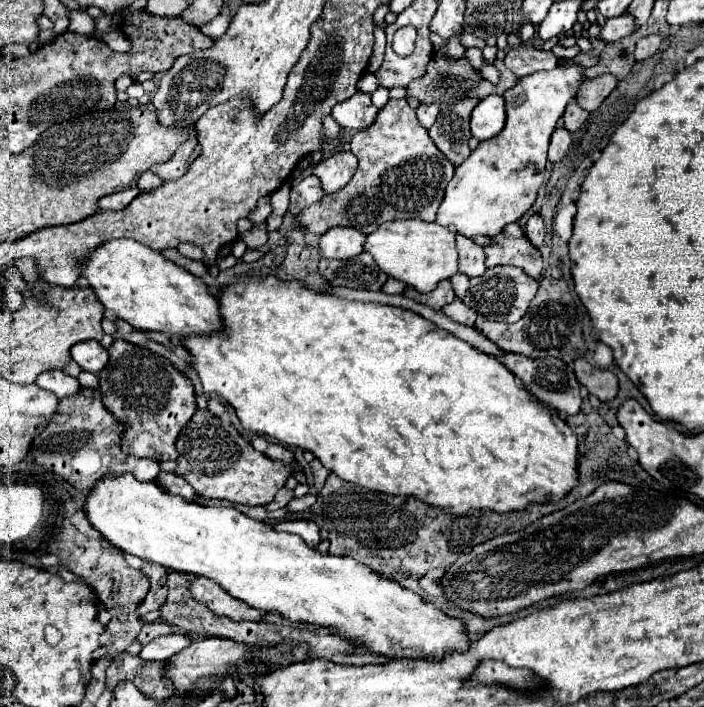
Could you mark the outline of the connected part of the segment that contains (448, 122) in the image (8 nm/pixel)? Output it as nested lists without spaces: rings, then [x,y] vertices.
[[[462,99],[458,103],[444,103],[436,123],[430,127],[430,137],[434,145],[458,167],[468,155],[470,139],[470,113],[476,107],[478,99]]]

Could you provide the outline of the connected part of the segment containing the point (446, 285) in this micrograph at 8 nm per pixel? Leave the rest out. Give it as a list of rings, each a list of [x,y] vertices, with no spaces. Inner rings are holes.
[[[442,281],[442,283],[438,283],[438,287],[434,291],[430,291],[430,295],[420,295],[412,287],[406,287],[404,297],[410,297],[410,299],[414,299],[418,303],[424,303],[424,305],[428,305],[432,309],[442,309],[444,305],[454,301],[454,291],[450,287],[450,281]]]

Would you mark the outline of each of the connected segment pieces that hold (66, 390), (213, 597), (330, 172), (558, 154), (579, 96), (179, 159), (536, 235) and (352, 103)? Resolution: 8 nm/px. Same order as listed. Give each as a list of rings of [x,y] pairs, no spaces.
[[[44,371],[38,375],[36,383],[46,389],[46,391],[52,391],[56,397],[66,397],[66,395],[74,395],[78,389],[80,389],[80,383],[78,379],[66,375],[64,371]]]
[[[198,577],[190,583],[188,591],[194,595],[196,601],[204,603],[216,615],[224,615],[224,617],[230,617],[234,621],[258,621],[260,617],[264,617],[264,611],[248,607],[246,603],[230,597],[212,579]]]
[[[334,153],[332,157],[316,163],[312,167],[312,175],[316,175],[322,183],[324,193],[332,193],[342,189],[356,171],[356,157],[352,153]]]
[[[558,127],[554,133],[552,133],[552,139],[550,139],[550,149],[548,149],[548,161],[560,161],[564,157],[564,153],[568,151],[570,147],[570,133],[564,129],[564,127]]]
[[[600,75],[594,79],[586,79],[582,81],[576,93],[576,103],[586,111],[594,111],[602,105],[602,101],[612,93],[614,87],[616,87],[614,75]]]
[[[192,137],[192,139],[186,139],[174,155],[172,155],[172,159],[170,159],[168,163],[162,163],[162,165],[154,167],[154,173],[156,173],[158,177],[162,177],[164,181],[182,177],[182,175],[184,175],[184,165],[186,165],[186,161],[188,161],[188,155],[190,155],[190,151],[196,147],[196,143],[198,143],[198,141],[196,141],[194,137]]]
[[[538,213],[528,217],[528,221],[524,225],[524,235],[526,235],[526,239],[534,247],[540,247],[542,245],[542,241],[544,241],[544,221],[542,221],[542,217]]]
[[[354,93],[350,99],[346,99],[346,103],[338,103],[338,107],[334,107],[332,117],[342,129],[360,131],[374,123],[376,113],[378,109],[372,105],[370,95]]]

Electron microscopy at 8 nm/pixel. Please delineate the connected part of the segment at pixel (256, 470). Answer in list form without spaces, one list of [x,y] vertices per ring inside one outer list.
[[[196,411],[190,423],[180,431],[176,439],[178,449],[178,467],[174,473],[188,481],[192,489],[208,499],[228,499],[240,505],[268,505],[276,491],[284,487],[286,479],[292,475],[292,469],[282,461],[272,461],[264,453],[258,453],[240,433],[224,423],[220,417],[210,411]]]

